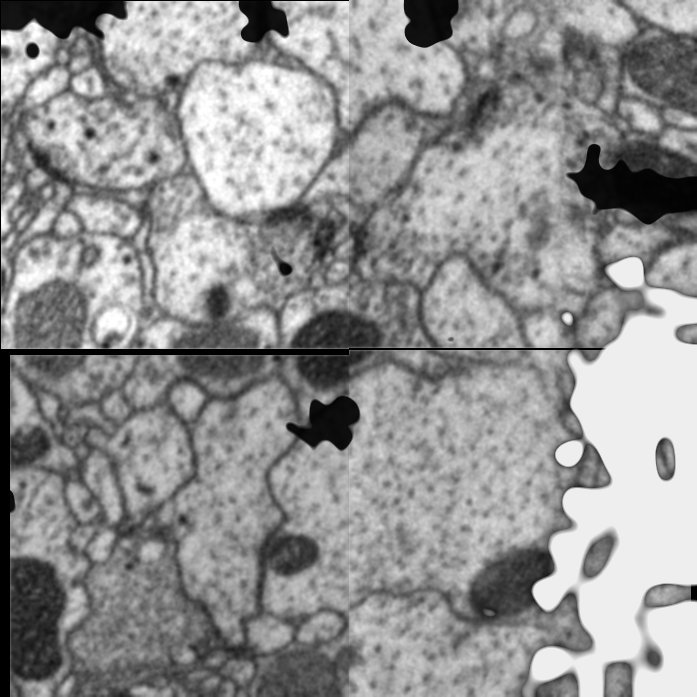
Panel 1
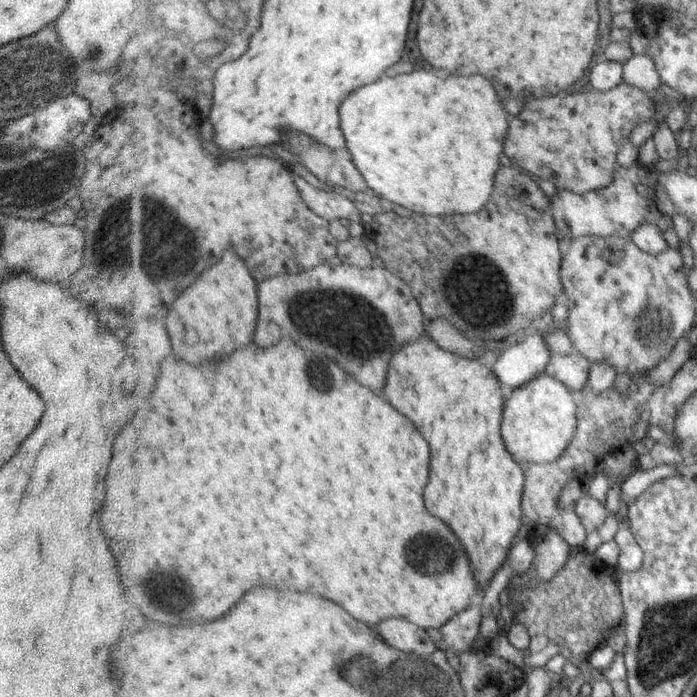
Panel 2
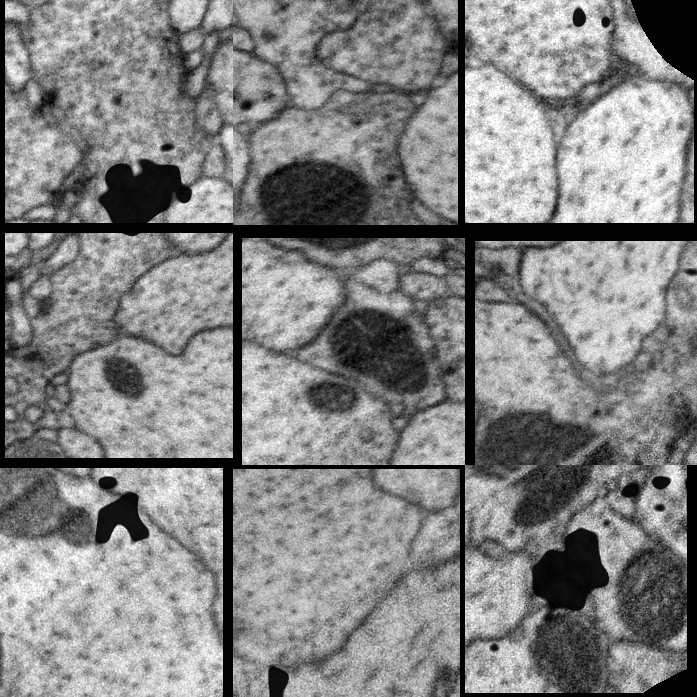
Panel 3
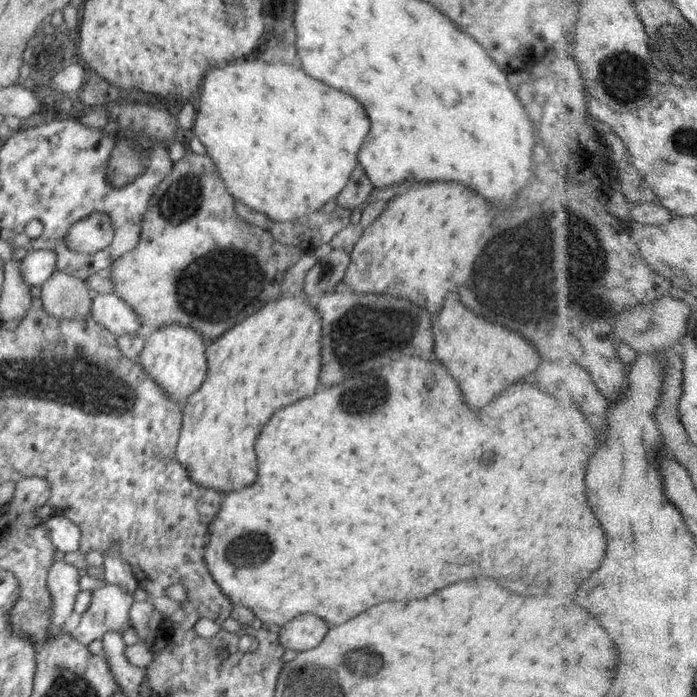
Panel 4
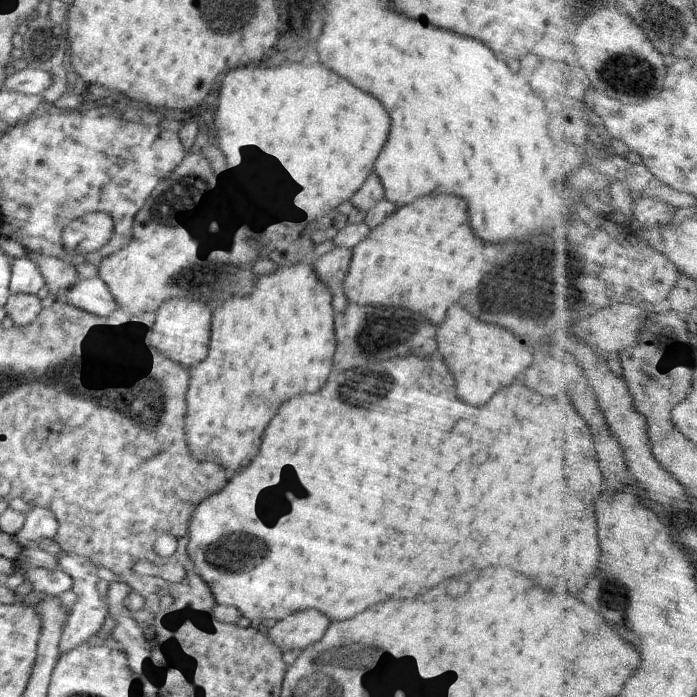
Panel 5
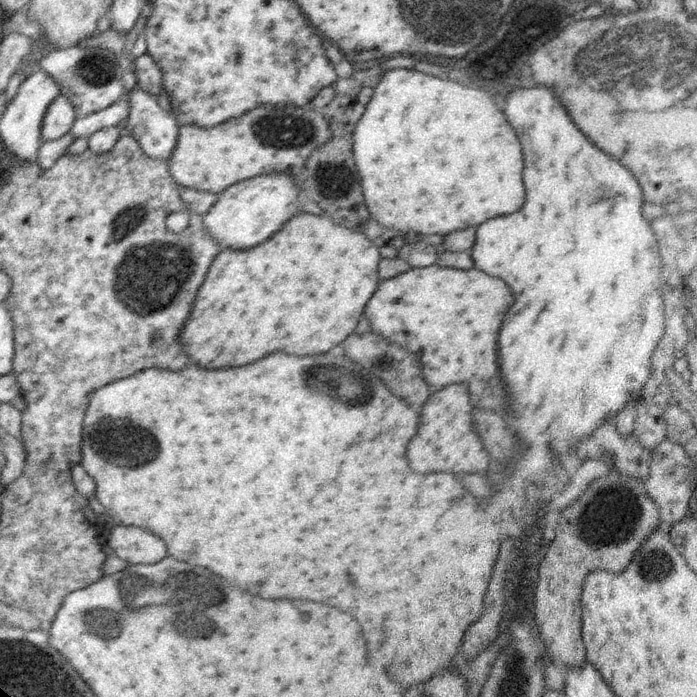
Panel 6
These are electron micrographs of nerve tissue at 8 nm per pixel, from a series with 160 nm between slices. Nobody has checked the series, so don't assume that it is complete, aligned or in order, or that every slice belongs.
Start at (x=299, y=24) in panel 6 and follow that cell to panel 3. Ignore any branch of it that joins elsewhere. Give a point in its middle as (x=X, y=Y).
(x=284, y=10)

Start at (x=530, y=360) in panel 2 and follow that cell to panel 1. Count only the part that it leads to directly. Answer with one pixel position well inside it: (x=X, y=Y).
(x=187, y=398)

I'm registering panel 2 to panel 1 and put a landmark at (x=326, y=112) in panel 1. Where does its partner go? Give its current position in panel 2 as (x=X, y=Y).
(x=364, y=118)

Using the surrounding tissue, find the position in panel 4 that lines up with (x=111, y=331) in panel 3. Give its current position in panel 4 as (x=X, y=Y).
(x=207, y=534)

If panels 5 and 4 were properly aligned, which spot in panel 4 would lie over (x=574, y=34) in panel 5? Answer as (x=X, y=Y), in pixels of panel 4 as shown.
(x=575, y=41)

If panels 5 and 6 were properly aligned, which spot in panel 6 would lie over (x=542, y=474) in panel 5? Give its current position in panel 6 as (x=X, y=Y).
(x=431, y=564)

